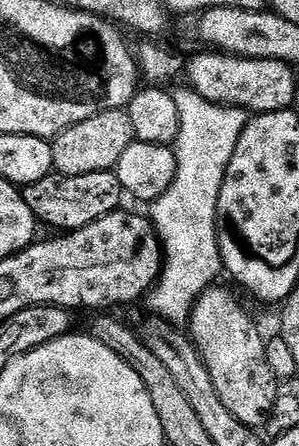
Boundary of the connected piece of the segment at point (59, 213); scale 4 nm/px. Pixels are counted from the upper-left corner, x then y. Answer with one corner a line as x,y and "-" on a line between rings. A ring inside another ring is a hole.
108,170
91,172
87,176
63,176
50,172
43,180
24,187
23,197
38,223
45,225
46,222
57,229
54,231
68,232
112,214
122,205
123,191
117,182
116,173

